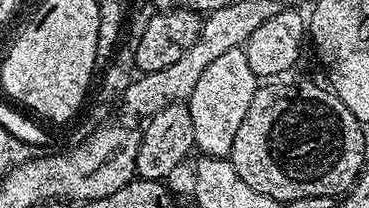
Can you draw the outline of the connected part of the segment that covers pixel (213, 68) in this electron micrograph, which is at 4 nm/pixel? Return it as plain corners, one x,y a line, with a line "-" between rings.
243,47
225,49
225,54
217,61
205,65
205,73
193,85
193,93
186,100
189,117
193,117
193,137
200,156
212,155
215,159
226,159
233,149
233,137
245,121
245,112
249,110
249,101
253,93
261,86
260,80
249,69
249,57

